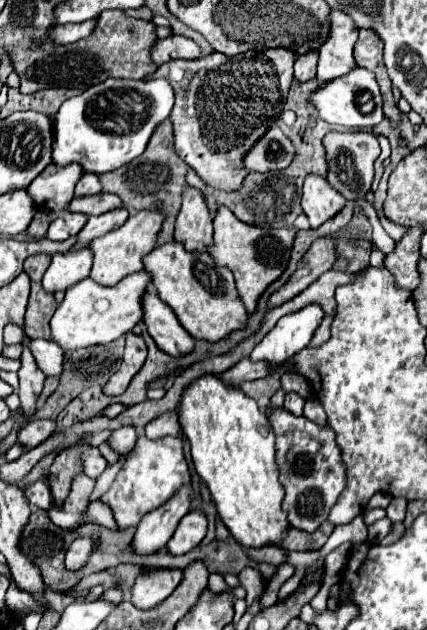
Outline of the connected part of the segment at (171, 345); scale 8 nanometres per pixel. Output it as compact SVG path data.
M145 293L143 309L147 331L161 351L171 357L181 357L195 349L195 339L183 329L183 325L179 325L175 313L171 313L155 293Z

